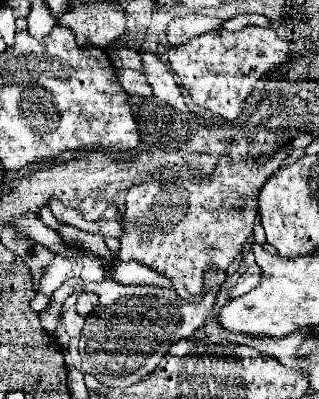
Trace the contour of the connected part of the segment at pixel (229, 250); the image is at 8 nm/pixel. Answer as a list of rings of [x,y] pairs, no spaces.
[[[282,144],[270,156],[244,158],[234,162],[230,156],[220,156],[214,172],[198,178],[150,178],[144,184],[134,184],[126,192],[122,212],[122,236],[118,254],[120,260],[136,260],[170,278],[180,280],[190,294],[200,294],[206,268],[214,266],[228,270],[242,246],[248,242],[256,220],[256,196],[262,184],[274,170],[284,166],[290,144]]]

